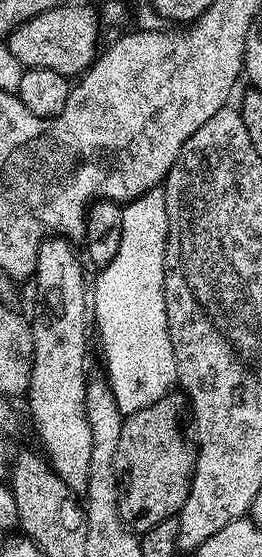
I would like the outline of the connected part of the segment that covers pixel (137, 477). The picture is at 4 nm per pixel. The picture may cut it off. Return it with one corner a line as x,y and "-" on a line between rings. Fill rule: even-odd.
174,390
169,395
159,398
151,406
135,414
124,417
121,422
119,446
115,454
115,474
119,490
119,514
130,532
140,534
159,526
167,518
177,516
187,502
187,494
193,485
193,471
197,465
197,445
181,429
181,423
187,420
187,400
180,391

